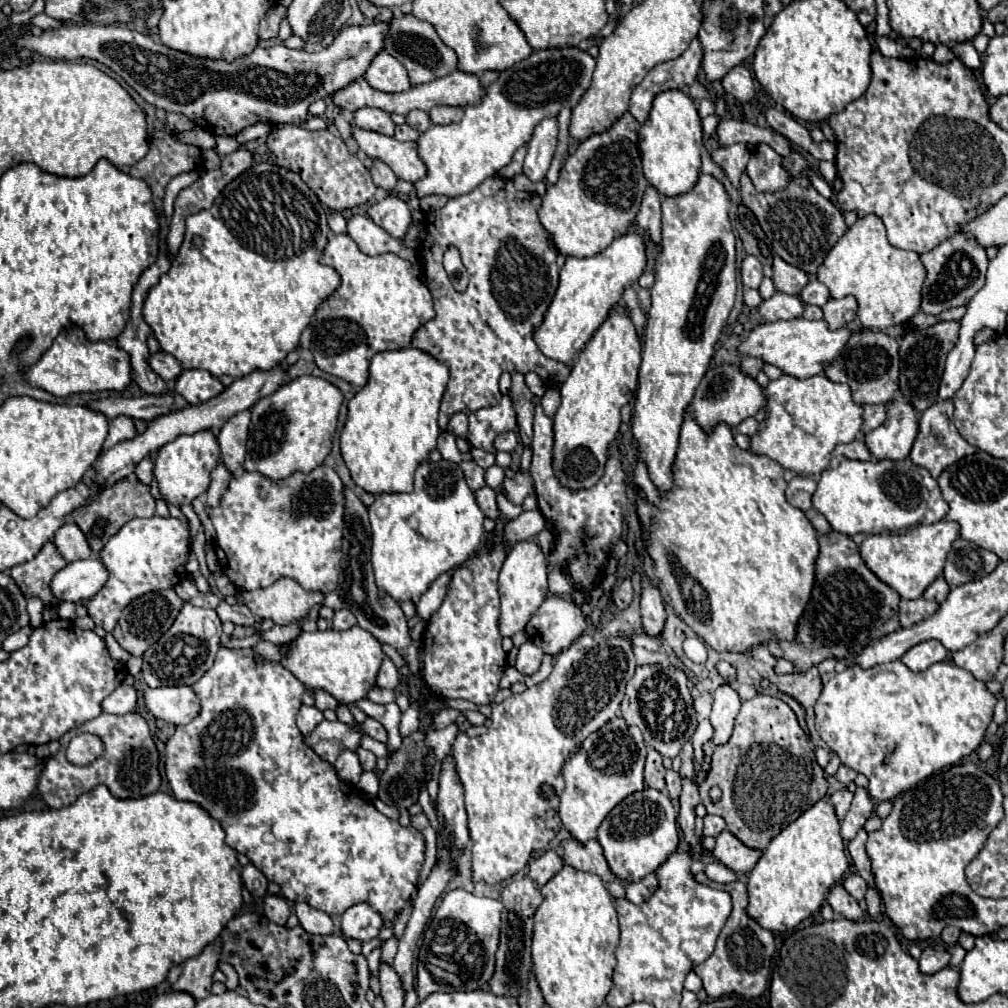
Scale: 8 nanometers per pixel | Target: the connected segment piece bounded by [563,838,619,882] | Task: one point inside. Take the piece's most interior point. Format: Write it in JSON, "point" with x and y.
{"point":[588,857]}

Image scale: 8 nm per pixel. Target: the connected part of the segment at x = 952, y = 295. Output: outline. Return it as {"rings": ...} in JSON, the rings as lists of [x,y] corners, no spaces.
{"rings":[[[955,234],[935,246],[931,252],[921,254],[921,262],[927,270],[927,278],[921,290],[921,310],[925,314],[939,316],[945,310],[965,306],[985,286],[985,272],[989,264],[987,254],[963,234]]]}

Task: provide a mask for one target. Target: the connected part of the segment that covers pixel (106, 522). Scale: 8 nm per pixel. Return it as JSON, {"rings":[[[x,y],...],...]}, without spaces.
{"rings":[[[121,480],[109,490],[103,490],[93,502],[87,502],[83,508],[73,512],[75,524],[81,528],[81,532],[87,536],[89,546],[95,554],[105,546],[105,542],[117,534],[129,520],[133,518],[151,518],[155,514],[155,498],[149,494],[149,486],[143,482],[129,482]]]}

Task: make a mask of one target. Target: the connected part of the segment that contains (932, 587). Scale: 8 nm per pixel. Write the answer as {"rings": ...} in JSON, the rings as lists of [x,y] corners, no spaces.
{"rings":[[[939,576],[935,582],[931,582],[931,584],[927,586],[927,590],[925,590],[923,598],[925,598],[925,600],[933,600],[933,602],[941,604],[941,602],[947,598],[947,594],[949,594],[949,584],[945,582],[945,578],[943,578],[943,576]]]}

